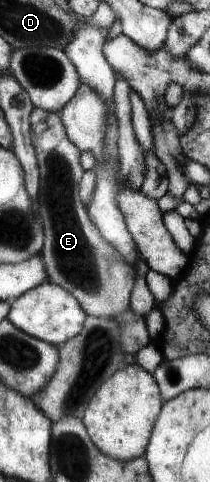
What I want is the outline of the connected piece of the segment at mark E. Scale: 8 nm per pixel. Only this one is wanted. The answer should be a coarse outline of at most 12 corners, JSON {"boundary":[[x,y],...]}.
{"boundary":[[59,113],[29,121],[46,282],[88,316],[129,308],[136,273],[78,195],[81,151]]}

